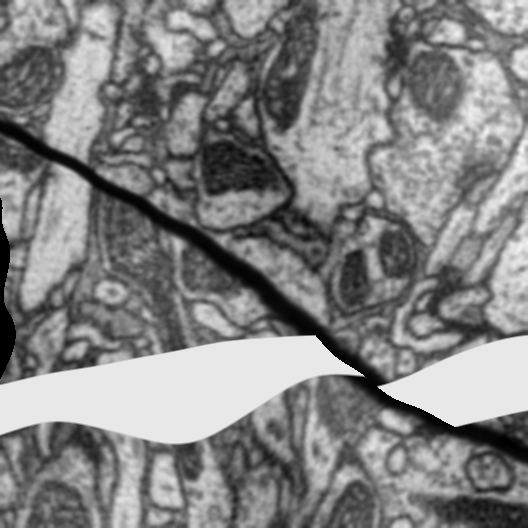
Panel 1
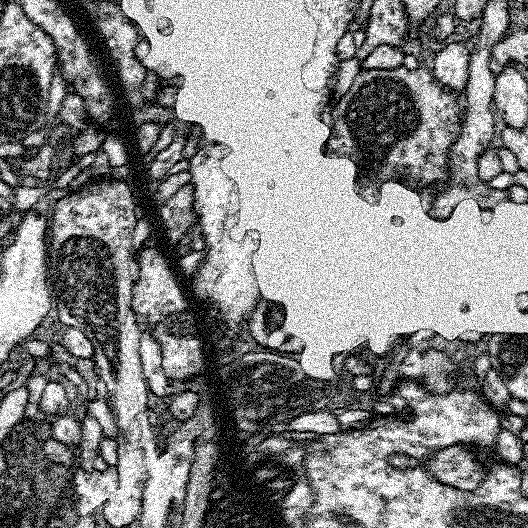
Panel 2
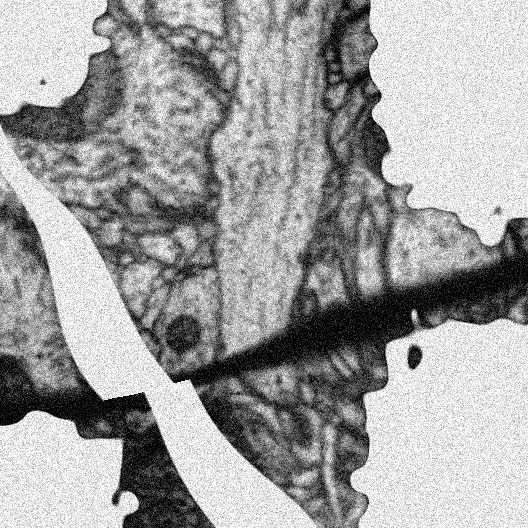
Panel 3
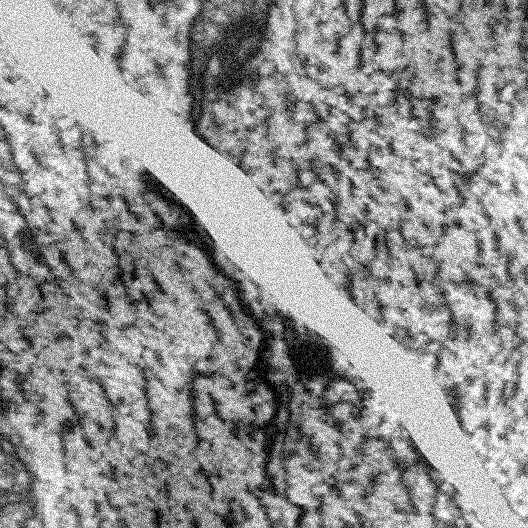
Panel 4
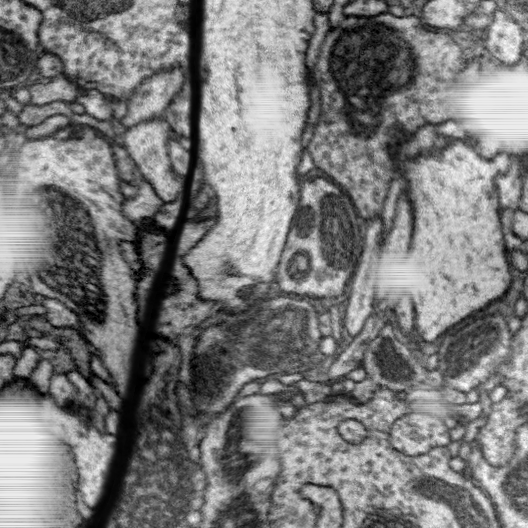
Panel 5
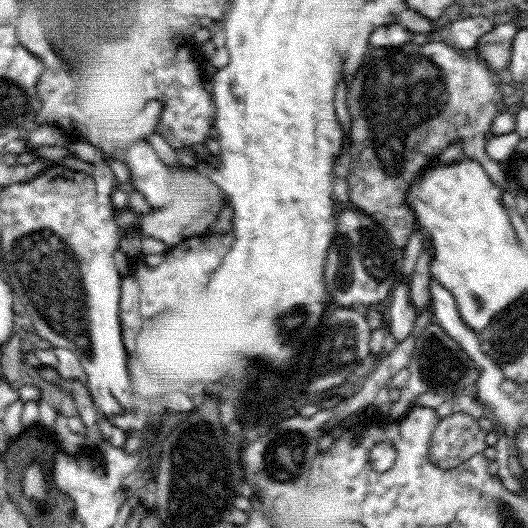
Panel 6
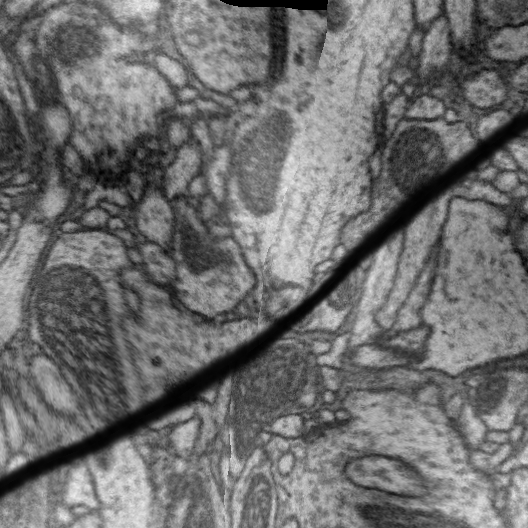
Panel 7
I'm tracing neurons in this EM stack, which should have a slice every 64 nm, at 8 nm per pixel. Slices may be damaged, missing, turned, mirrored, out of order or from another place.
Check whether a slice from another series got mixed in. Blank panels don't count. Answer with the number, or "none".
4

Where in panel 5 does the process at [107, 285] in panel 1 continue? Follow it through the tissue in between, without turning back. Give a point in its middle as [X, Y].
[59, 313]

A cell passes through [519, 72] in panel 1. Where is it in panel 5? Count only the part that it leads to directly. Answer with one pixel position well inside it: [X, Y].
[445, 12]

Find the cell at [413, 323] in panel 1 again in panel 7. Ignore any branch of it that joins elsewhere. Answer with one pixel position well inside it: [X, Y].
[366, 356]

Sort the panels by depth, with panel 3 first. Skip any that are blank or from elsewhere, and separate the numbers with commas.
3, 6, 5, 2, 7, 1

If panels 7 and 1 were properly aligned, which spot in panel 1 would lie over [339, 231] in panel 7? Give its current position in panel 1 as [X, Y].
[368, 166]

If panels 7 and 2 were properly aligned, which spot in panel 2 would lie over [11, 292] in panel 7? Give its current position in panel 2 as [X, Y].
[34, 276]

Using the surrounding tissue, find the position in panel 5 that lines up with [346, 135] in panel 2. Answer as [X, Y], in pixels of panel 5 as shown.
[333, 85]

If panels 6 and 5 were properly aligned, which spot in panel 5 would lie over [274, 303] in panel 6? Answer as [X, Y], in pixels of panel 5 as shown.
[235, 279]

